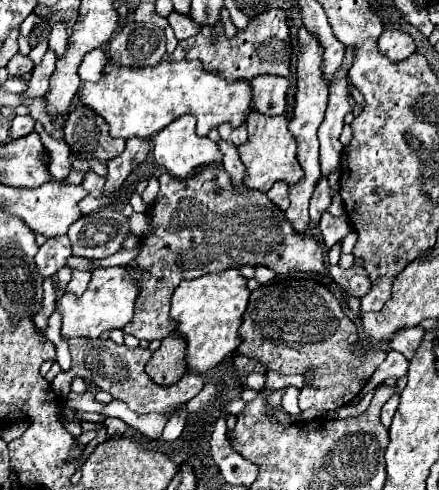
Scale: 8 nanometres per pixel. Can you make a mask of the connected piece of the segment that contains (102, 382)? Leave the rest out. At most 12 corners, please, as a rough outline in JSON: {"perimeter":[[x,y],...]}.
{"perimeter":[[66,338],[86,380],[138,414],[168,412],[204,386],[186,374],[172,386],[144,370],[152,350],[104,338]]}

